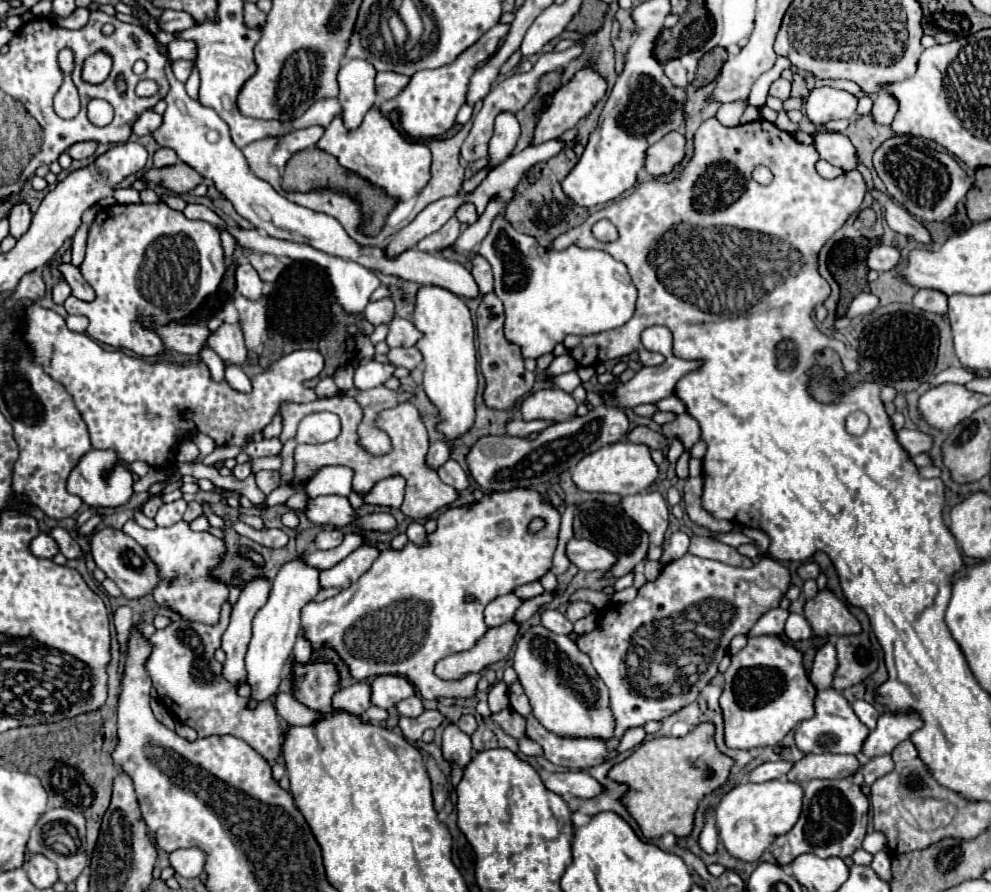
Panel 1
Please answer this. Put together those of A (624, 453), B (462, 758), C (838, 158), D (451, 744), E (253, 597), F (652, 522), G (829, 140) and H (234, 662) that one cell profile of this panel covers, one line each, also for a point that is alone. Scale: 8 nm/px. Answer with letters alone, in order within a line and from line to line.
A
B D
C G
E H
F

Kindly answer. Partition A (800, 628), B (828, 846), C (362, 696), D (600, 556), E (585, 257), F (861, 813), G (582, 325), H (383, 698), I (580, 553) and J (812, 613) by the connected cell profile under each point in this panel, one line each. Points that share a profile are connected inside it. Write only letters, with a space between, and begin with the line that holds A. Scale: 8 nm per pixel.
A
B F
C
D I
E G
H
J

